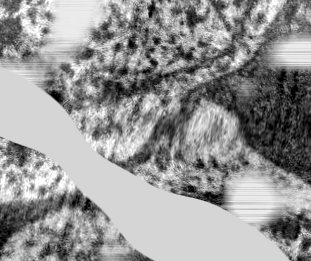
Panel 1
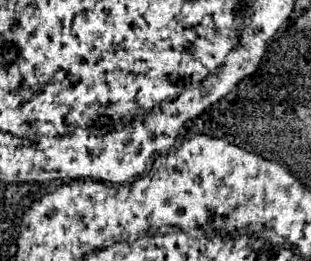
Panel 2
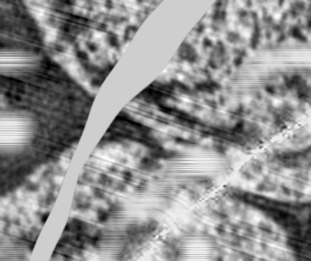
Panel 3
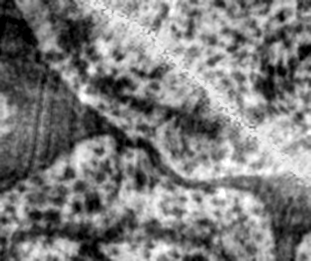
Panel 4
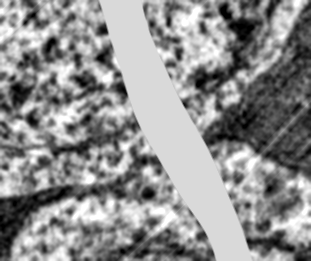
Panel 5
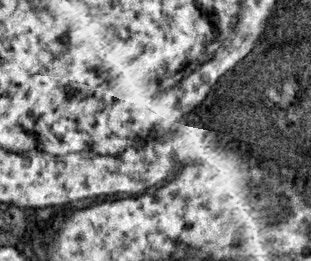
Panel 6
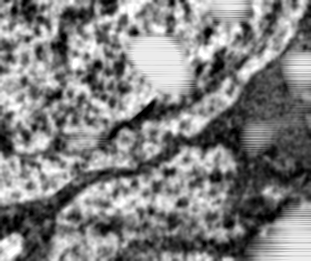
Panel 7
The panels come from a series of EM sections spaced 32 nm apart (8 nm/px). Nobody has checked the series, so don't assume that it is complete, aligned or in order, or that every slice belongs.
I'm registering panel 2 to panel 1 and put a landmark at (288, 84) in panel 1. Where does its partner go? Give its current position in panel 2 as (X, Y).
(275, 106)

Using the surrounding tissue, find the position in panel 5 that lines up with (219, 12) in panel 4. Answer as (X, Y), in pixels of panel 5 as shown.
(69, 11)

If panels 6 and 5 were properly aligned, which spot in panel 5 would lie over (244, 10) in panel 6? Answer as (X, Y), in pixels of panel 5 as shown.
(276, 17)

